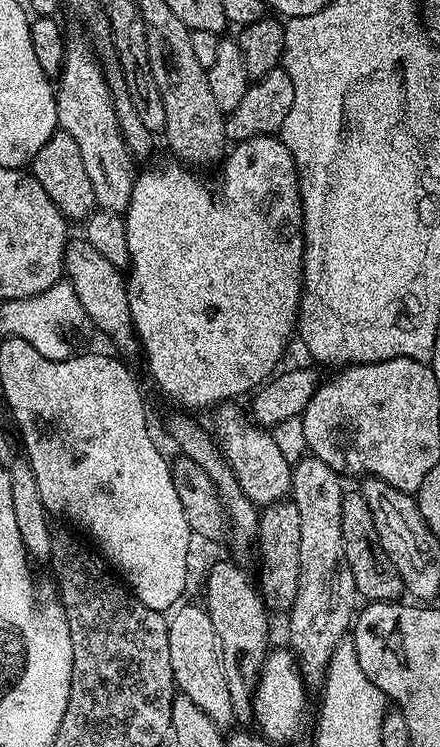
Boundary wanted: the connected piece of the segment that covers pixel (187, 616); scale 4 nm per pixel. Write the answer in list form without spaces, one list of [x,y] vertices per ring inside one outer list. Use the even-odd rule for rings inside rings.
[[[181,603],[168,616],[170,666],[174,670],[174,682],[179,695],[190,698],[194,706],[210,714],[210,718],[221,730],[228,730],[237,723],[237,719],[234,714],[234,702],[230,702],[230,686],[226,686],[218,634],[214,630],[214,622],[210,622],[208,609],[199,603],[196,604]]]

